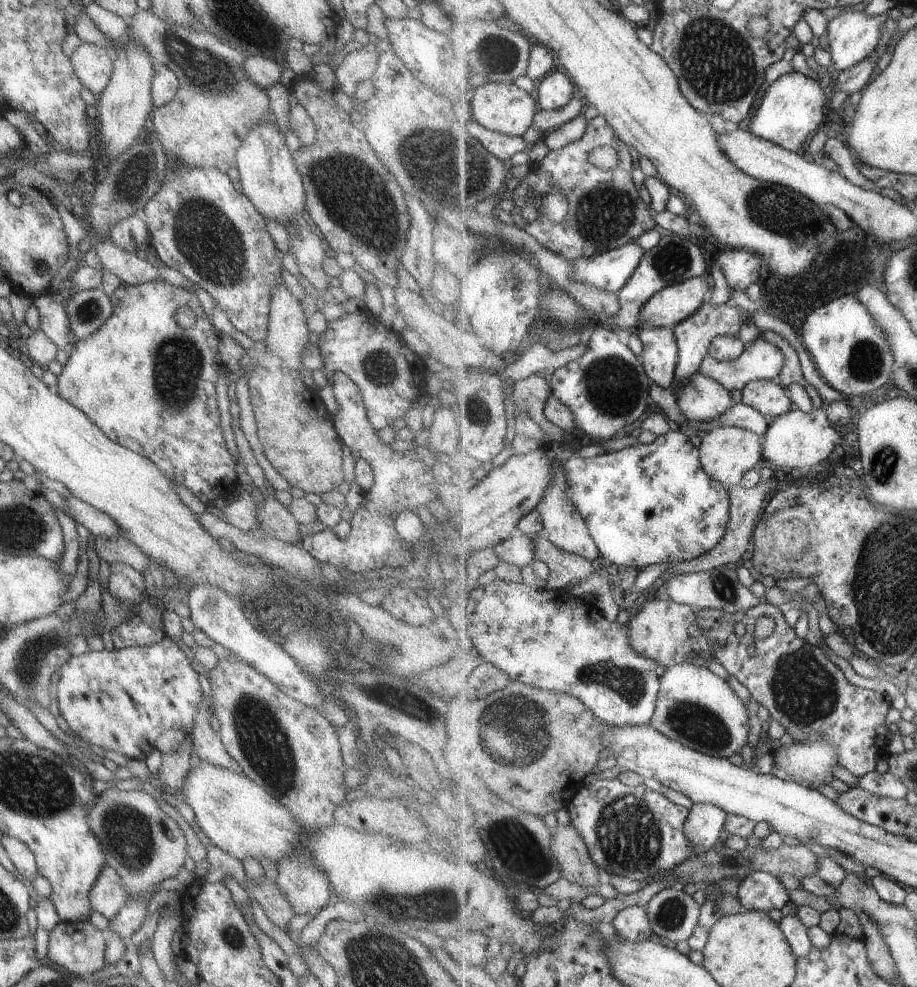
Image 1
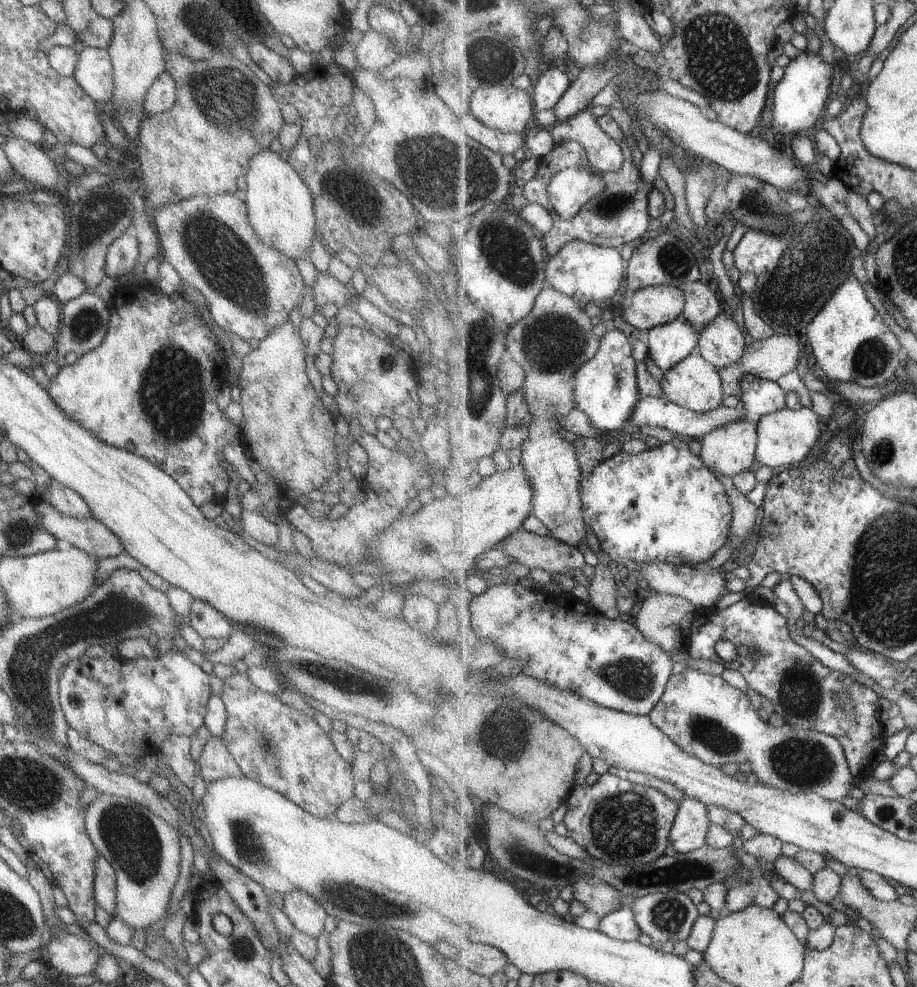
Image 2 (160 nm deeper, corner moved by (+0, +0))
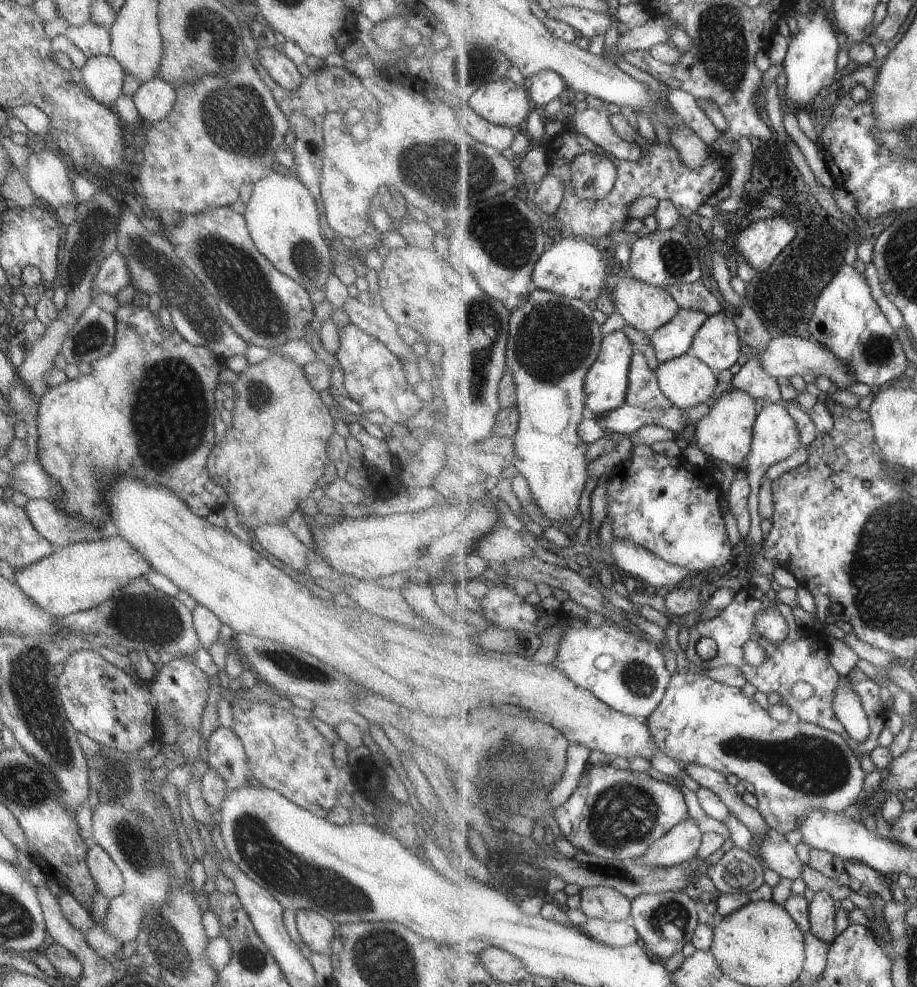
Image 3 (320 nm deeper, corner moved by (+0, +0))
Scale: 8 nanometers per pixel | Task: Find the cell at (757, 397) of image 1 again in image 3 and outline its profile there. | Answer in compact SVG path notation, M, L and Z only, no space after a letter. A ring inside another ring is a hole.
M751 353L749 359L741 364L741 369L731 379L731 387L743 389L750 392L755 398L762 398L766 404L783 402L780 382L772 375L761 362L759 354Z

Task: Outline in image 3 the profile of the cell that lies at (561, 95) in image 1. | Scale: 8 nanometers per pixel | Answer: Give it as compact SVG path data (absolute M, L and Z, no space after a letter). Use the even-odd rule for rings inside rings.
M549 69L536 72L530 80L530 99L537 107L544 107L551 100L559 98L567 87L565 79L558 72Z

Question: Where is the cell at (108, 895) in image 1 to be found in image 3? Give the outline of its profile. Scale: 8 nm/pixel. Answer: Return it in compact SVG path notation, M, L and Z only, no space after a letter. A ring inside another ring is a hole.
M91 844L86 850L84 861L96 891L108 899L116 897L122 892L124 880L121 873L100 846Z

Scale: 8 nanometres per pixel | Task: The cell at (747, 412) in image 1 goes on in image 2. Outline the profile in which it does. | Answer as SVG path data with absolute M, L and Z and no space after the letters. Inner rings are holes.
M665 395L661 397L642 397L637 403L634 410L634 415L631 417L630 424L633 426L658 426L674 432L680 438L691 440L692 438L702 439L708 432L721 425L730 423L734 420L739 420L741 417L744 419L749 418L745 410L740 411L735 407L727 407L721 405L719 408L712 411L699 412L692 411L682 407L681 405L671 402Z

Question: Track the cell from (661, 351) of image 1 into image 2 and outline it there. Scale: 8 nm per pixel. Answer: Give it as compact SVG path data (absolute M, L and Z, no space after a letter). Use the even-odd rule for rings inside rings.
M683 314L648 331L648 356L666 373L691 353L697 353L700 332Z

